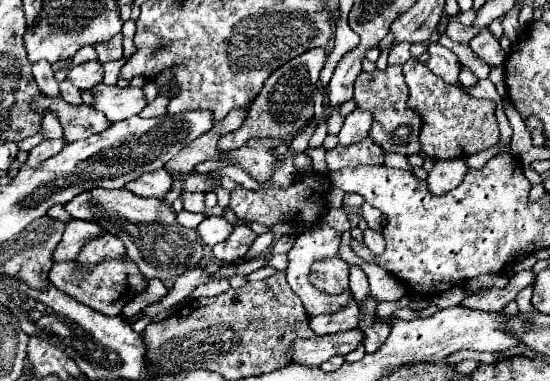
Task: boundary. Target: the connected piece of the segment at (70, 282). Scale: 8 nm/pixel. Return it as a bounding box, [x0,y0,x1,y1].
[49,257,147,315]

